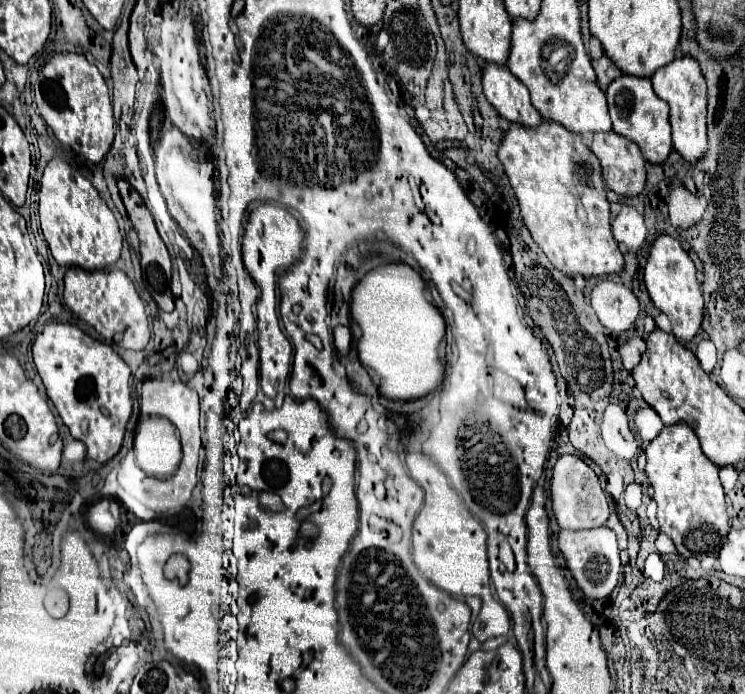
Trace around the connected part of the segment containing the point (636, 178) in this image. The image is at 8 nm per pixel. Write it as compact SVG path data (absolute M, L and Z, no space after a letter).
M598 132L590 150L602 166L604 182L620 196L638 196L646 184L646 160L640 148L616 132Z

